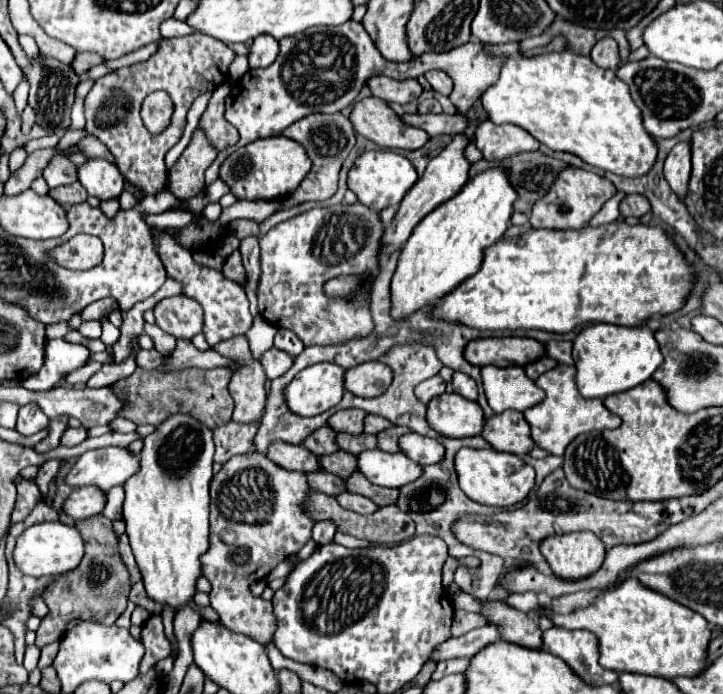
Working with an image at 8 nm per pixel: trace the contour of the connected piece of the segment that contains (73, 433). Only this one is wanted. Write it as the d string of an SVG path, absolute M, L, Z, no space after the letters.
M68 427L68 429L62 433L62 437L60 437L60 445L64 445L64 447L74 447L74 445L82 443L84 439L86 439L86 429L84 429L84 427L78 427L78 429Z

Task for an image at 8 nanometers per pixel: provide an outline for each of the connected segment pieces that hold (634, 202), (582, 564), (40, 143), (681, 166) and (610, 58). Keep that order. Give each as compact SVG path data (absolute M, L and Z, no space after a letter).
M628 195L622 203L620 203L620 215L622 217L642 217L646 213L650 213L650 201L646 201L646 197L642 195Z
M562 533L546 537L540 545L540 553L550 563L552 573L564 579L582 579L600 569L606 547L594 533Z
M53 132L52 134L40 138L40 139L33 139L27 142L24 146L25 151L30 154L36 149L40 148L53 148L58 144L58 141L60 140L60 136L62 137L59 132Z
M678 143L664 161L664 175L668 185L684 201L690 181L690 143Z
M602 37L592 47L590 57L598 67L614 71L618 67L618 43L612 37Z

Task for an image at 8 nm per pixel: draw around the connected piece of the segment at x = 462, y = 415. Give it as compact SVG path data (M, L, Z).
M442 393L428 403L428 423L432 429L446 437L474 437L480 435L484 429L484 413L476 401L466 401L458 397L458 393Z

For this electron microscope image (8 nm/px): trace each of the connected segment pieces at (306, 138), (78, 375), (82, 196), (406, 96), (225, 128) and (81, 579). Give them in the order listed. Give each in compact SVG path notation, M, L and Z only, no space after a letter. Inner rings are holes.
M314 113L314 115L308 115L308 117L292 123L282 135L302 143L306 153L308 153L308 157L312 159L314 167L312 167L310 175L300 183L300 187L292 195L282 199L280 211L282 209L290 209L294 205L300 205L304 201L326 201L326 199L330 199L336 193L336 189L338 189L340 167L342 167L344 159L348 157L348 153L352 151L352 147L356 143L356 135L354 135L350 119L344 117L342 113L332 113L332 115L328 115L328 113Z
M92 361L92 363L88 363L88 365L84 365L82 369L76 369L74 373L70 373L68 377L66 377L66 385L76 385L76 383L84 383L86 385L86 381L96 373L96 371L100 371L100 363L96 363L96 361Z
M78 181L72 183L72 185L54 187L54 189L48 191L48 195L50 195L54 201L58 201L60 205L64 205L64 207L70 207L70 205L74 205L74 203L82 203L82 201L86 201L86 197L88 197L86 189L82 189L82 185L80 185Z
M384 75L378 77L370 77L370 81L366 83L372 91L374 97L386 101L386 103L410 103L414 99L418 99L418 95L422 93L422 87L416 79L406 79L406 81L396 81Z
M230 87L214 89L206 111L200 117L200 129L206 133L214 149L224 151L230 145L238 143L238 131L224 119L224 99L228 97Z
M94 515L84 521L76 523L78 531L86 539L86 557L82 563L70 571L68 575L60 577L58 583L54 583L46 593L44 601L50 607L50 613L42 619L40 629L36 631L36 645L44 647L56 639L60 639L60 633L64 631L64 625L74 619L94 619L106 625L112 625L118 615L126 609L126 599L128 599L128 573L126 567L120 561L118 555L118 539L112 533L112 521L106 519L104 515Z

